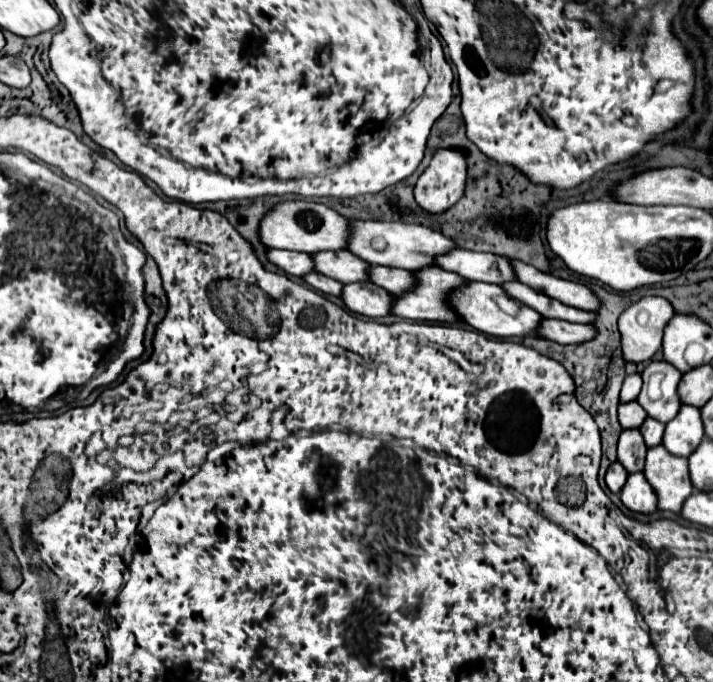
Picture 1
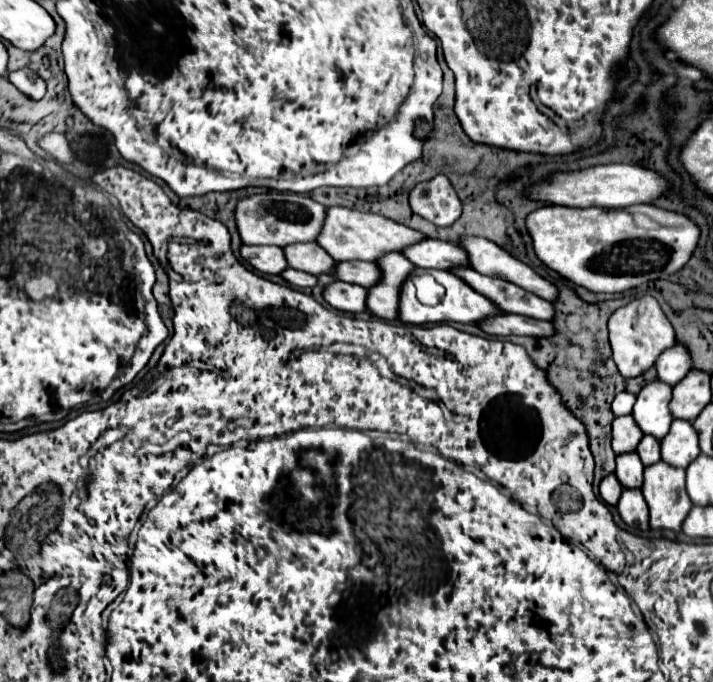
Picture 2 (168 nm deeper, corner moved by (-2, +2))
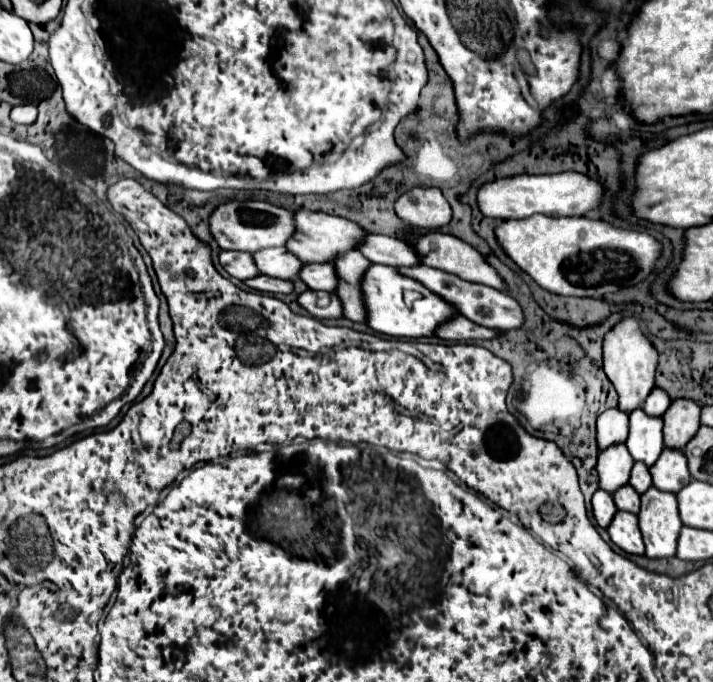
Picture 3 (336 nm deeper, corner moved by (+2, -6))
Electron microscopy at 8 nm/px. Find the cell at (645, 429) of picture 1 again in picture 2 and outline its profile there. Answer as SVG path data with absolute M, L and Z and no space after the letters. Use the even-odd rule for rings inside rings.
M646 434L646 436L642 436L636 452L638 452L640 460L644 462L644 466L650 466L656 460L660 460L660 440Z

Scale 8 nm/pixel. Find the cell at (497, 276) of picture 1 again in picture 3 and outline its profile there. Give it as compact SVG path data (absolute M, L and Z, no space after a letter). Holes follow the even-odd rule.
M368 234L364 236L364 244L360 244L358 252L362 252L362 256L372 260L374 264L386 264L392 268L420 264L416 252L412 252L412 248L404 240L394 236Z

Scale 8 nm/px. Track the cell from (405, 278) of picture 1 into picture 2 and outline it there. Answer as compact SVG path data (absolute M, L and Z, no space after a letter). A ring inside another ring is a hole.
M360 260L338 262L334 272L336 272L336 276L340 280L352 282L352 284L360 284L364 288L372 288L382 278L382 272L380 272L378 264L374 264L374 262L360 262Z

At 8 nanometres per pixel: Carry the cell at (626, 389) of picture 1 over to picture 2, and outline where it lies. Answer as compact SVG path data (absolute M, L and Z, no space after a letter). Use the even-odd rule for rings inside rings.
M620 392L620 394L616 394L616 398L612 402L614 416L630 414L632 408L634 408L634 402L636 402L636 394L632 394L632 392Z

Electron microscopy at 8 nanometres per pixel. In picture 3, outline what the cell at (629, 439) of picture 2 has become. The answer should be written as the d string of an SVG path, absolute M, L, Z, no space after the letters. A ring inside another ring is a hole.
M618 444L618 446L612 446L604 452L600 452L598 462L596 462L600 490L614 494L618 488L628 484L632 464L634 464L632 456L628 454L624 444Z

